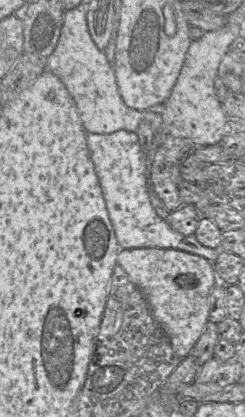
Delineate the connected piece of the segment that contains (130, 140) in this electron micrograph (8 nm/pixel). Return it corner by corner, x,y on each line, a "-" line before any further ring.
118,130
110,134
87,133
86,144
120,248
176,249
215,263
220,248
205,247
194,235
184,236
156,213
148,194
146,157
136,132

